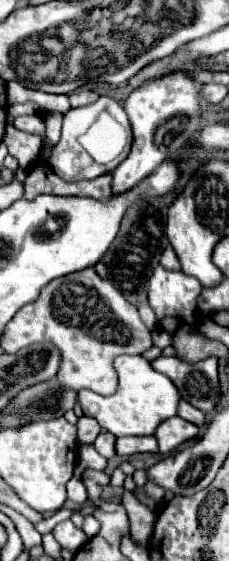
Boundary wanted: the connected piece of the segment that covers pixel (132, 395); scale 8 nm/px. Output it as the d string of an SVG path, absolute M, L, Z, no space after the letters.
M116 356L114 368L118 372L118 390L112 396L100 396L92 390L80 390L78 402L84 416L98 420L98 424L114 436L150 436L156 426L176 414L180 394L170 378L152 370L142 356Z

